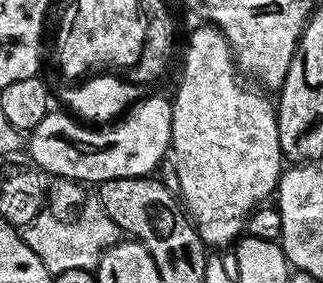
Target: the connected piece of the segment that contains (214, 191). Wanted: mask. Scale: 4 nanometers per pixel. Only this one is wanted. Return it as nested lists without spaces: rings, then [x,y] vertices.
[[[200,25],[200,28],[193,33],[188,39],[188,48],[184,51],[184,72],[180,75],[180,84],[176,87],[176,96],[171,96],[172,104],[172,146],[170,148],[170,163],[176,166],[176,183],[180,186],[178,190],[179,198],[182,200],[184,211],[187,212],[188,218],[191,219],[193,226],[201,235],[201,239],[208,249],[214,247],[231,248],[245,234],[248,219],[252,212],[261,205],[269,202],[271,195],[277,194],[280,186],[280,177],[282,168],[285,166],[286,160],[282,149],[279,147],[278,141],[278,121],[276,120],[277,104],[267,99],[269,96],[263,90],[257,89],[255,86],[249,85],[238,74],[238,68],[235,59],[232,58],[232,50],[226,41],[226,37],[222,34],[219,27],[211,25]]]

